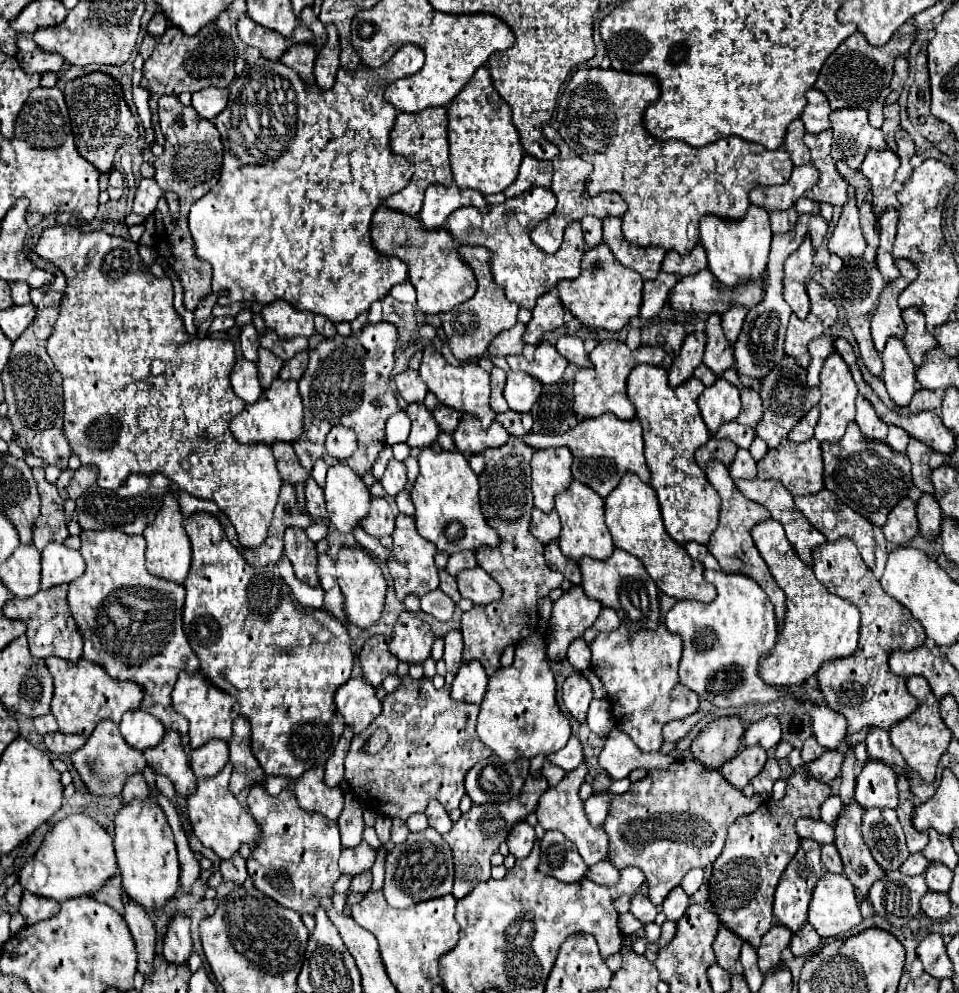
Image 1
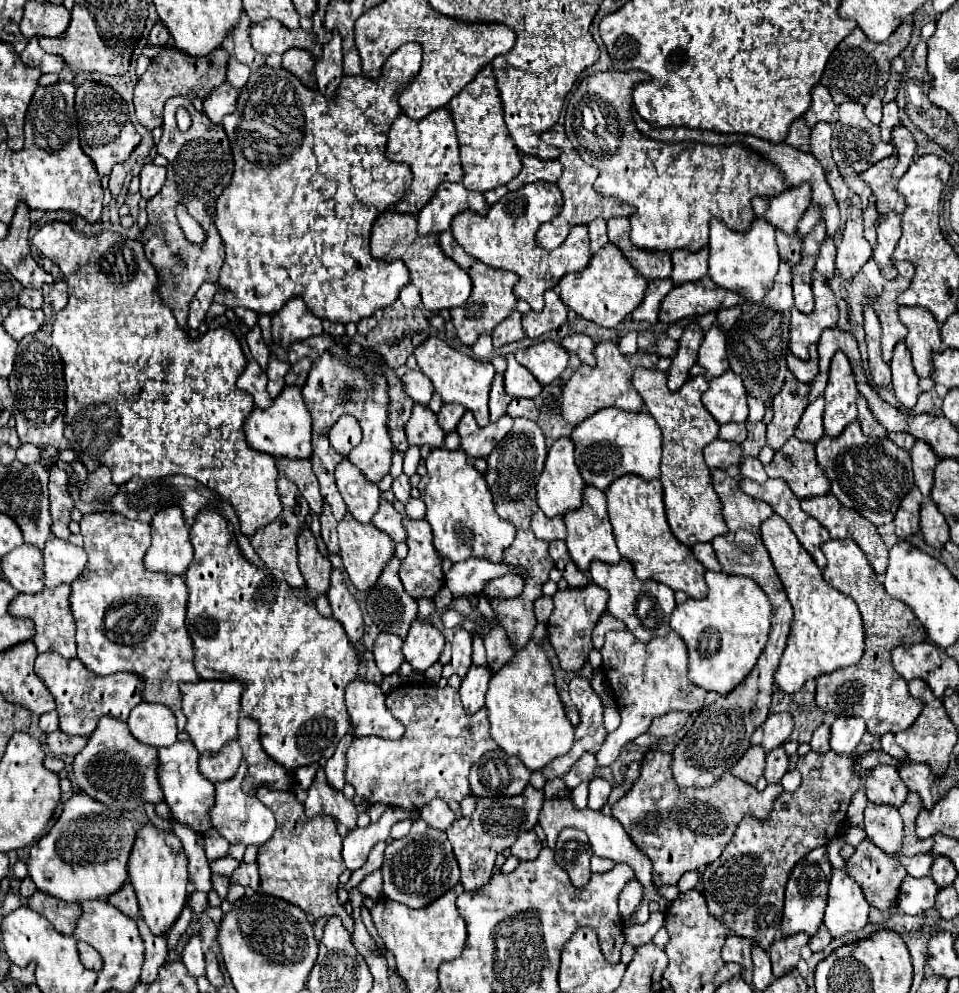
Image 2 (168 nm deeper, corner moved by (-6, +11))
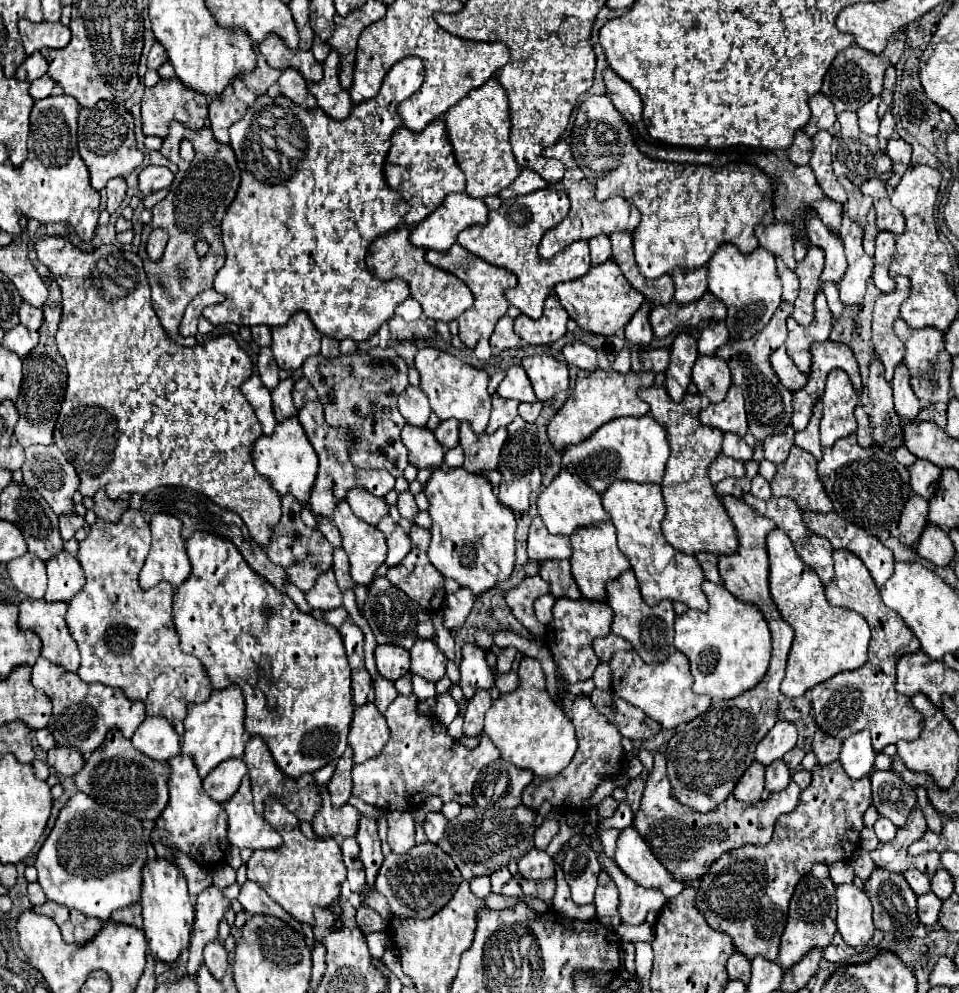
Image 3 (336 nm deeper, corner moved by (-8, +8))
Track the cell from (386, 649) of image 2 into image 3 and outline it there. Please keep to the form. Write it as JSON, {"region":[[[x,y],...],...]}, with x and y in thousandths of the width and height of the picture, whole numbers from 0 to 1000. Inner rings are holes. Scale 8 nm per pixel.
{"region":[[[393,651],[391,653],[393,677],[412,687],[426,677],[426,657],[416,651]]]}

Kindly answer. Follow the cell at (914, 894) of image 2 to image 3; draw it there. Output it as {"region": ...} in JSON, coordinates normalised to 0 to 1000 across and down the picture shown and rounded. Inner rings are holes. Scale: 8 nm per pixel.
{"region":[[[969,898],[969,900],[958,902],[956,908],[958,908],[958,918],[956,920],[958,920],[960,931],[965,931],[965,933],[977,931],[979,916],[981,916],[981,906],[973,898]]]}

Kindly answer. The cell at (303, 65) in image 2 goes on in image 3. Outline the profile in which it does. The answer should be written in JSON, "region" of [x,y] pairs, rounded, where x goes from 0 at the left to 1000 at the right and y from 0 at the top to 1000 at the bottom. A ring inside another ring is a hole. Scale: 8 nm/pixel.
{"region":[[[306,68],[295,70],[295,75],[289,81],[289,85],[291,85],[291,93],[297,99],[301,99],[303,103],[308,103],[310,107],[314,107],[318,111],[328,111],[331,109],[331,101],[320,91],[320,83]]]}

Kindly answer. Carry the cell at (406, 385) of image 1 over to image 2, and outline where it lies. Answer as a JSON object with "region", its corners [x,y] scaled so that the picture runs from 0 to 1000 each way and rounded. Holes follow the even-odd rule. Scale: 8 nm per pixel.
{"region":[[[424,374],[420,380],[420,390],[426,396],[426,400],[435,406],[445,408],[449,398],[452,398],[452,388],[447,384],[447,380],[443,380],[439,374]]]}

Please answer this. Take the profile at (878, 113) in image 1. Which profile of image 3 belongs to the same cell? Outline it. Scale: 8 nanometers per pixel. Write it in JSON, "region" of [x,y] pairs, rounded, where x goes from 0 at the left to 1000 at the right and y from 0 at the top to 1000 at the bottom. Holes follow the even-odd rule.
{"region":[[[908,99],[900,109],[896,109],[896,129],[902,135],[914,137],[917,133],[917,119],[914,119],[914,107],[917,107],[917,99]]]}

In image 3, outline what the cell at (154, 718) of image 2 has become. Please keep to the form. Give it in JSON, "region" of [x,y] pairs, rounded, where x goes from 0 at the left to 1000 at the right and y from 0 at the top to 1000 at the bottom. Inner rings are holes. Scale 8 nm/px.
{"region":[[[166,721],[151,723],[149,729],[141,735],[137,747],[147,759],[160,765],[178,765],[178,761],[189,757],[187,739],[174,725]]]}

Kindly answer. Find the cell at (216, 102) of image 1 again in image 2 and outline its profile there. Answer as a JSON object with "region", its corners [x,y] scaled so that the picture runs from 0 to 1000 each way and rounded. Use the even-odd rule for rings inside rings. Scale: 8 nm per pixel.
{"region":[[[233,84],[230,88],[222,90],[222,94],[218,94],[218,98],[214,98],[212,112],[222,124],[230,124],[237,114],[245,112],[247,98],[249,98],[249,90],[239,84]]]}

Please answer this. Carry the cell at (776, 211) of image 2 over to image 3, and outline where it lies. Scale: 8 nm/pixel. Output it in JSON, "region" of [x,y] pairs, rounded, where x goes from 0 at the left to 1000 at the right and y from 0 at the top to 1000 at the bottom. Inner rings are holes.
{"region":[[[806,224],[802,228],[789,228],[787,238],[791,242],[791,248],[802,252],[806,258],[814,260],[816,266],[827,272],[829,262],[827,262],[827,232],[825,226],[816,224]]]}

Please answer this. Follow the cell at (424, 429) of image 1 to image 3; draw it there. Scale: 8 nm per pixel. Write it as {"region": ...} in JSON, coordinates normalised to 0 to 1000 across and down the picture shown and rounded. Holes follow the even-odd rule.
{"region":[[[422,429],[418,443],[426,453],[426,467],[433,471],[460,471],[464,453],[449,433]]]}

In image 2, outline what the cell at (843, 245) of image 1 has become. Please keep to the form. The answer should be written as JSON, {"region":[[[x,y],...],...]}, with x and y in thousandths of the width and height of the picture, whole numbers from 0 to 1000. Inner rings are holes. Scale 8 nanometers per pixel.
{"region":[[[889,204],[883,212],[883,225],[879,231],[879,239],[873,245],[873,273],[885,281],[889,279],[898,267],[908,259],[908,247],[900,239],[900,212],[894,204]]]}

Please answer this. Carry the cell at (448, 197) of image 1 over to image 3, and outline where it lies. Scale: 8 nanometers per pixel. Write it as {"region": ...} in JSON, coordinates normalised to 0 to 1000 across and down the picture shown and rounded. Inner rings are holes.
{"region":[[[470,195],[445,222],[439,222],[429,232],[429,246],[464,254],[477,244],[481,232],[493,226],[508,224],[508,207],[504,201],[495,201],[487,195]]]}

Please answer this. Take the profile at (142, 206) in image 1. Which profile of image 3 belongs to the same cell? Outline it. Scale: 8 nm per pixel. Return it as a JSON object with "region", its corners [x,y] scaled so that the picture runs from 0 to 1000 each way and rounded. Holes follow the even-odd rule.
{"region":[[[151,167],[145,173],[145,191],[151,197],[178,187],[178,183],[180,183],[180,173],[174,167]]]}

